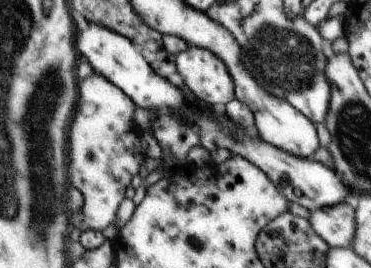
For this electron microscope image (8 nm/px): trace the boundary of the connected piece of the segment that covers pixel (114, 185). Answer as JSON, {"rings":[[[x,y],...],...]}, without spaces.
{"rings":[[[94,73],[79,84],[80,106],[70,128],[70,182],[85,198],[83,208],[73,212],[72,225],[81,232],[95,230],[107,233],[114,220],[118,204],[124,200],[124,190],[132,176],[138,174],[144,158],[142,145],[132,124],[134,104],[110,79]]]}

